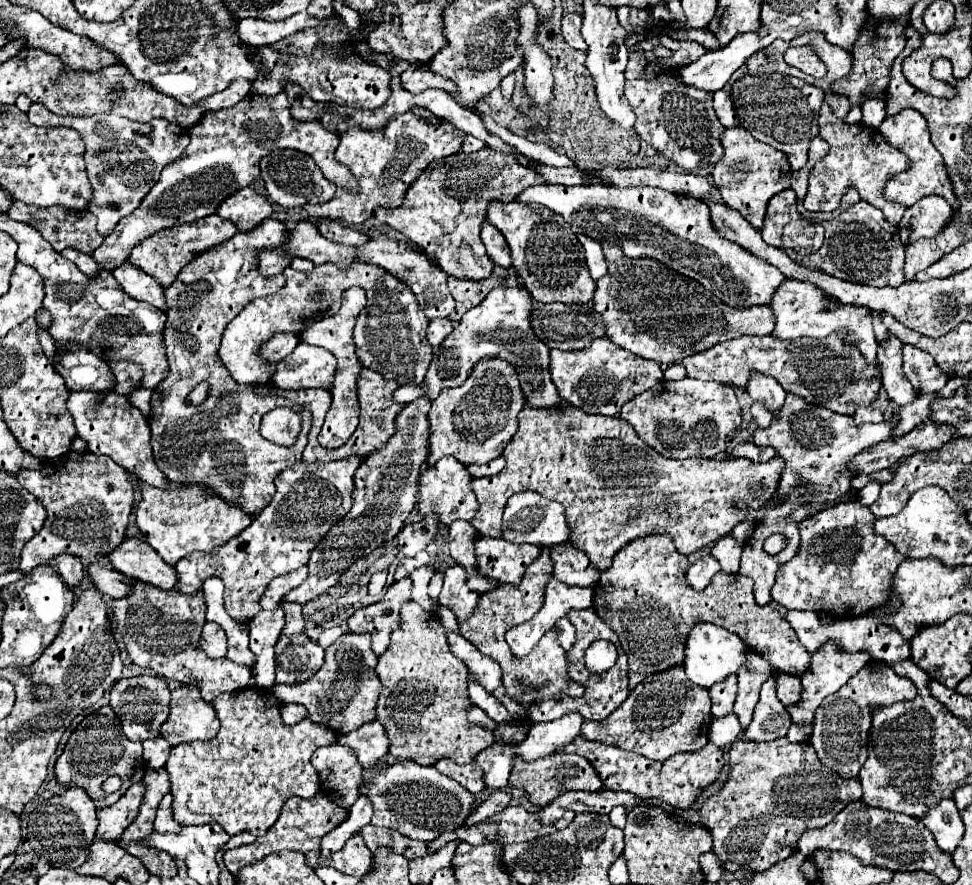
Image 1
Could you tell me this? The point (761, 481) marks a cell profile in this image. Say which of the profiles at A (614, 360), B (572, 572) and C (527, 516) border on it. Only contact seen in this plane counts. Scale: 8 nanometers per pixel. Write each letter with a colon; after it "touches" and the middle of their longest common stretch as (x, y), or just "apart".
A: touches (590, 413)
B: touches (586, 554)
C: touches (542, 496)

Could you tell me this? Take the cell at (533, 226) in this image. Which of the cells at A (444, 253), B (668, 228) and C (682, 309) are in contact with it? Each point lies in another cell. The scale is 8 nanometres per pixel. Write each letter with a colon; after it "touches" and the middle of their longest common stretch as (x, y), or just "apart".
A: touches (497, 201)
B: touches (548, 210)
C: touches (594, 292)

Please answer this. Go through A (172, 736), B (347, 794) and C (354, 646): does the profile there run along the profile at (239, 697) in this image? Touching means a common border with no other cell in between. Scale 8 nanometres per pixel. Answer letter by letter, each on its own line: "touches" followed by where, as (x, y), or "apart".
A: touches (204, 740)
B: touches (314, 766)
C: touches (322, 725)

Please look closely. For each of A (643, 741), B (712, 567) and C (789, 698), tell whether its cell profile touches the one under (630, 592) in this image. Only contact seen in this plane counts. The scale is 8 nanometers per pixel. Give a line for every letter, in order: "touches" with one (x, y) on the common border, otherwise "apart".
A: touches (655, 672)
B: touches (692, 588)
C: touches (788, 674)

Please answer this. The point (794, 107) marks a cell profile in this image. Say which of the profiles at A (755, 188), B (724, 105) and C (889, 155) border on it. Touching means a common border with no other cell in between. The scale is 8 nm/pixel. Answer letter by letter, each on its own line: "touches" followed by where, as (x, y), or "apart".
A: touches (768, 144)
B: touches (734, 108)
C: touches (817, 118)

